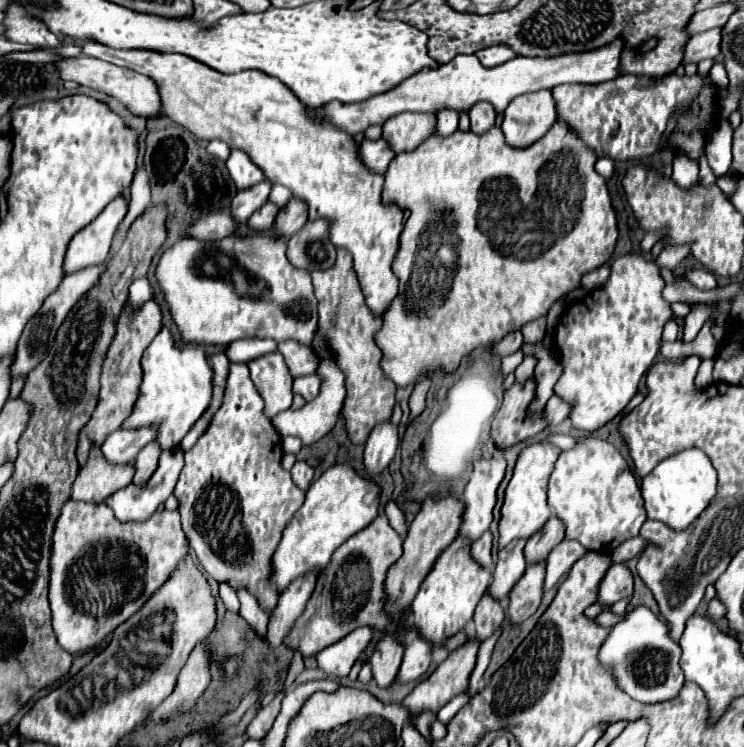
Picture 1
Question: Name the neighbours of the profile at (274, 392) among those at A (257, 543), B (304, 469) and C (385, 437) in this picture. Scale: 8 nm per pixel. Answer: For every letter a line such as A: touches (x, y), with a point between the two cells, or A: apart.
A: touches (258, 392)
B: apart
C: apart

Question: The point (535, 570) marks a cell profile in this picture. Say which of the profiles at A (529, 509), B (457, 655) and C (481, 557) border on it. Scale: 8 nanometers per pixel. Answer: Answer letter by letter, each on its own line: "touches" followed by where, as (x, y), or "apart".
A: apart
B: apart
C: apart

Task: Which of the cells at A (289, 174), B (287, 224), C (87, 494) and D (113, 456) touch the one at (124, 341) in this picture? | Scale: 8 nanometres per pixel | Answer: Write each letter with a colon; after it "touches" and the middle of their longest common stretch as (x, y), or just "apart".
A: apart
B: apart
C: touches (88, 454)
D: touches (107, 435)

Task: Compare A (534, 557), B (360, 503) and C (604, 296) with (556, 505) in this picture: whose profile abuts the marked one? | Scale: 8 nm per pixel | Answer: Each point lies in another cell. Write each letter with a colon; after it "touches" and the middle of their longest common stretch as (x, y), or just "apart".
A: touches (561, 522)
B: apart
C: touches (586, 432)

